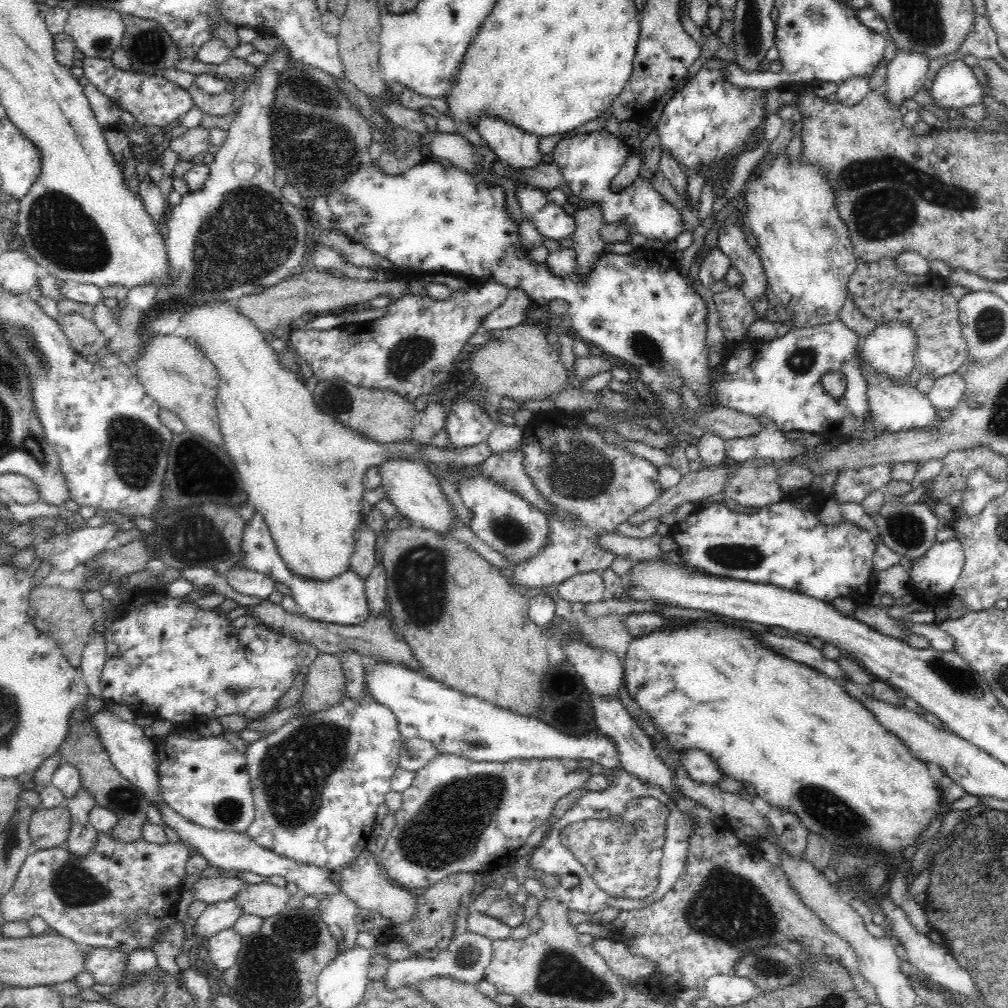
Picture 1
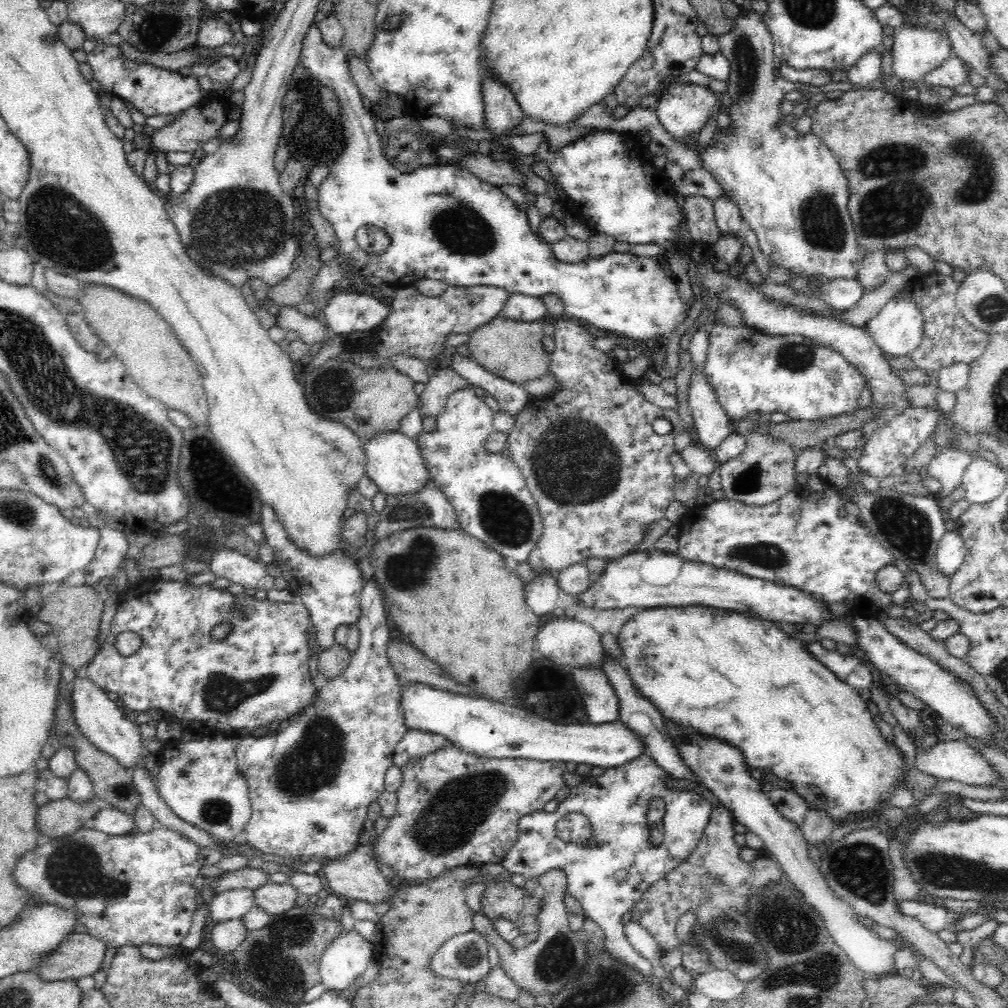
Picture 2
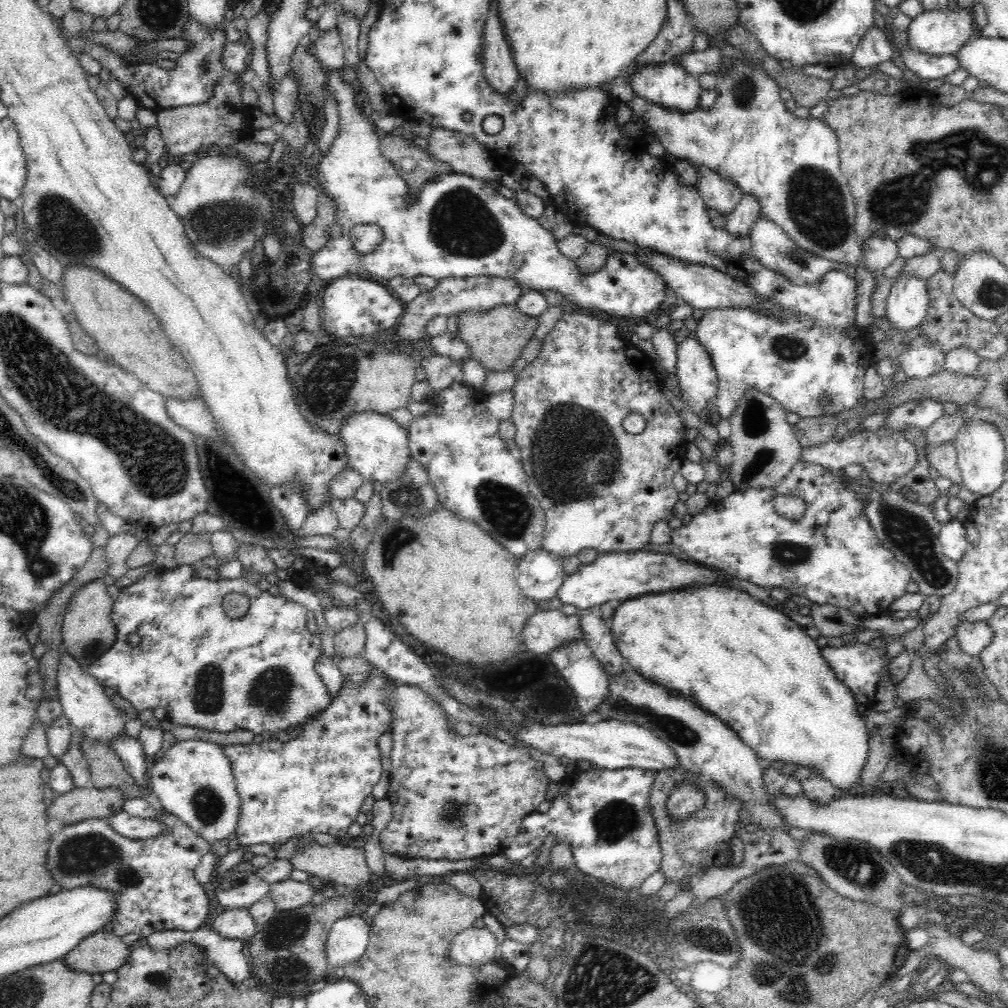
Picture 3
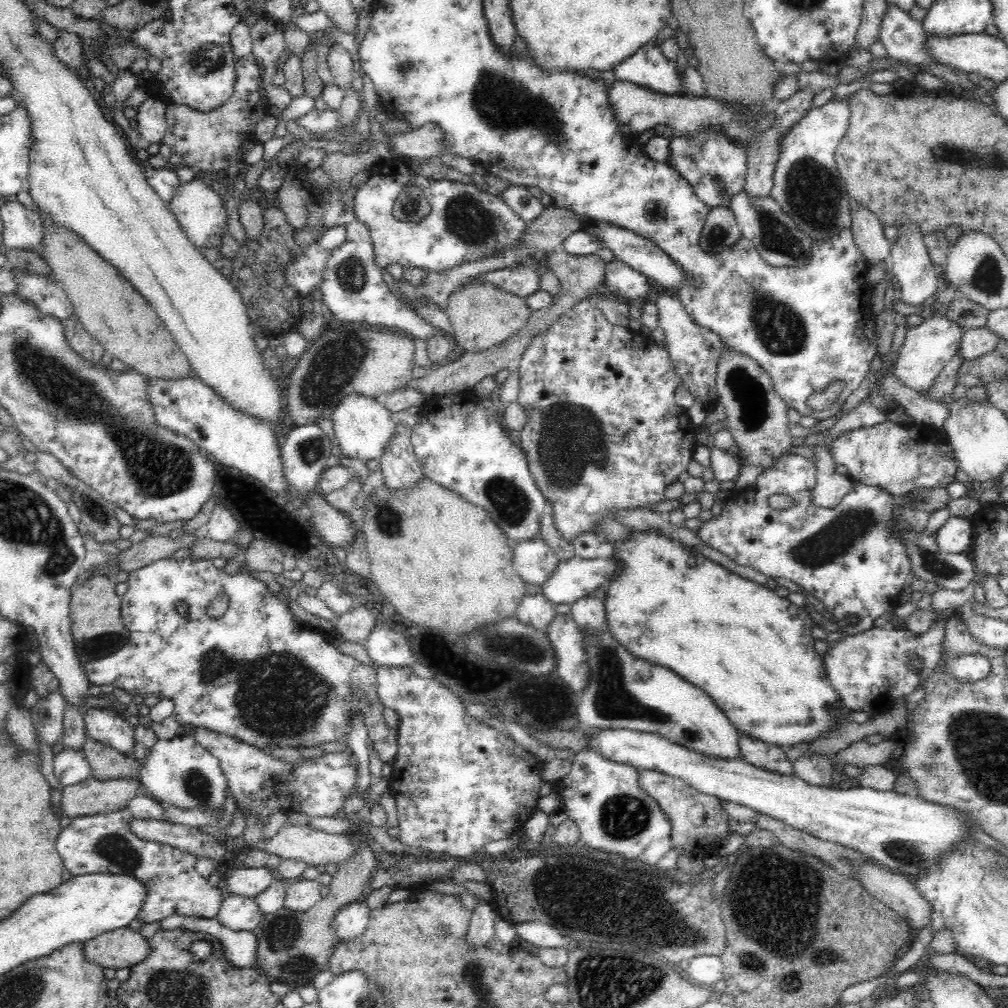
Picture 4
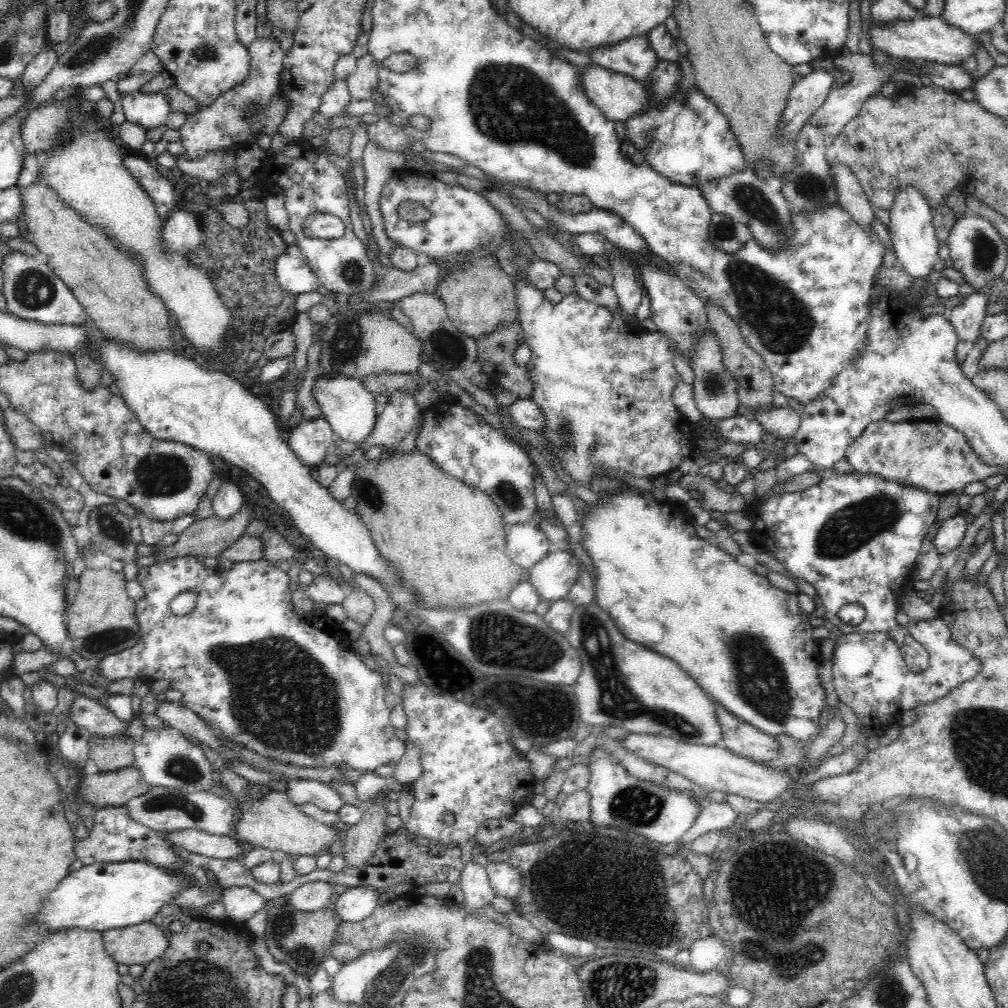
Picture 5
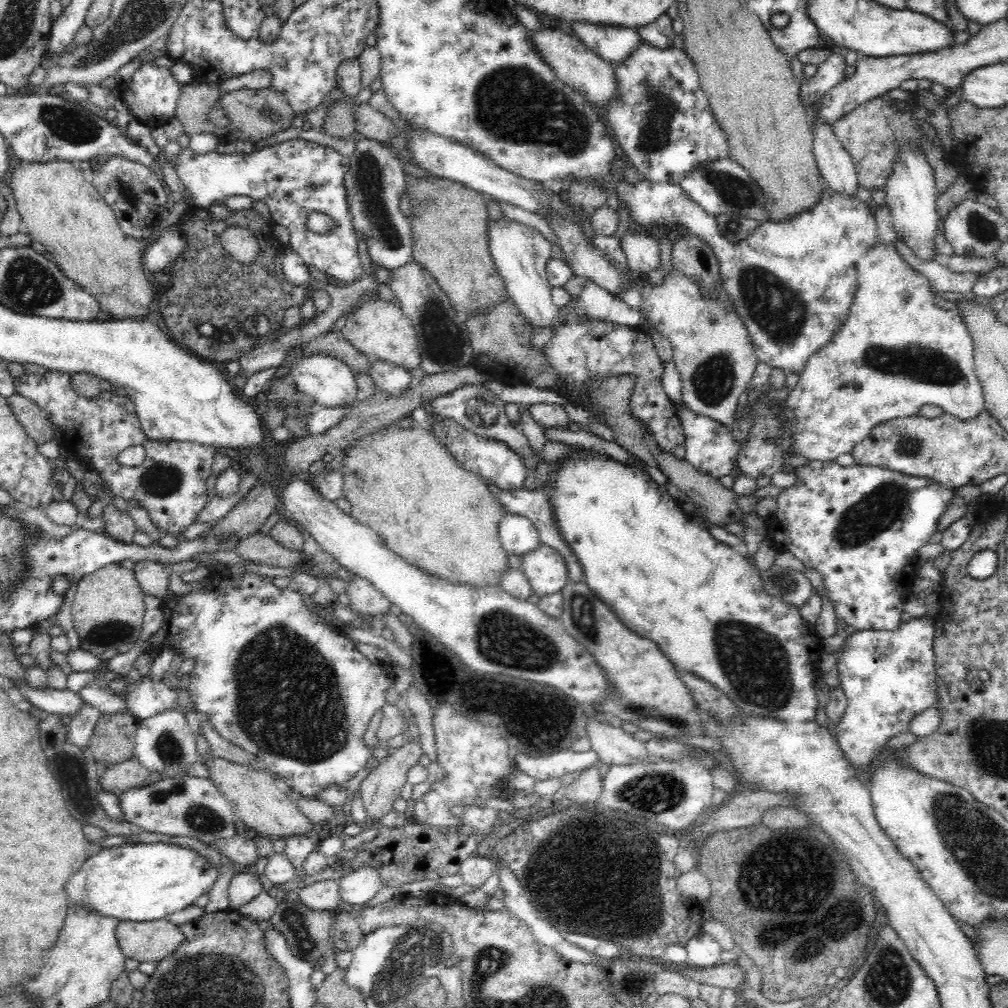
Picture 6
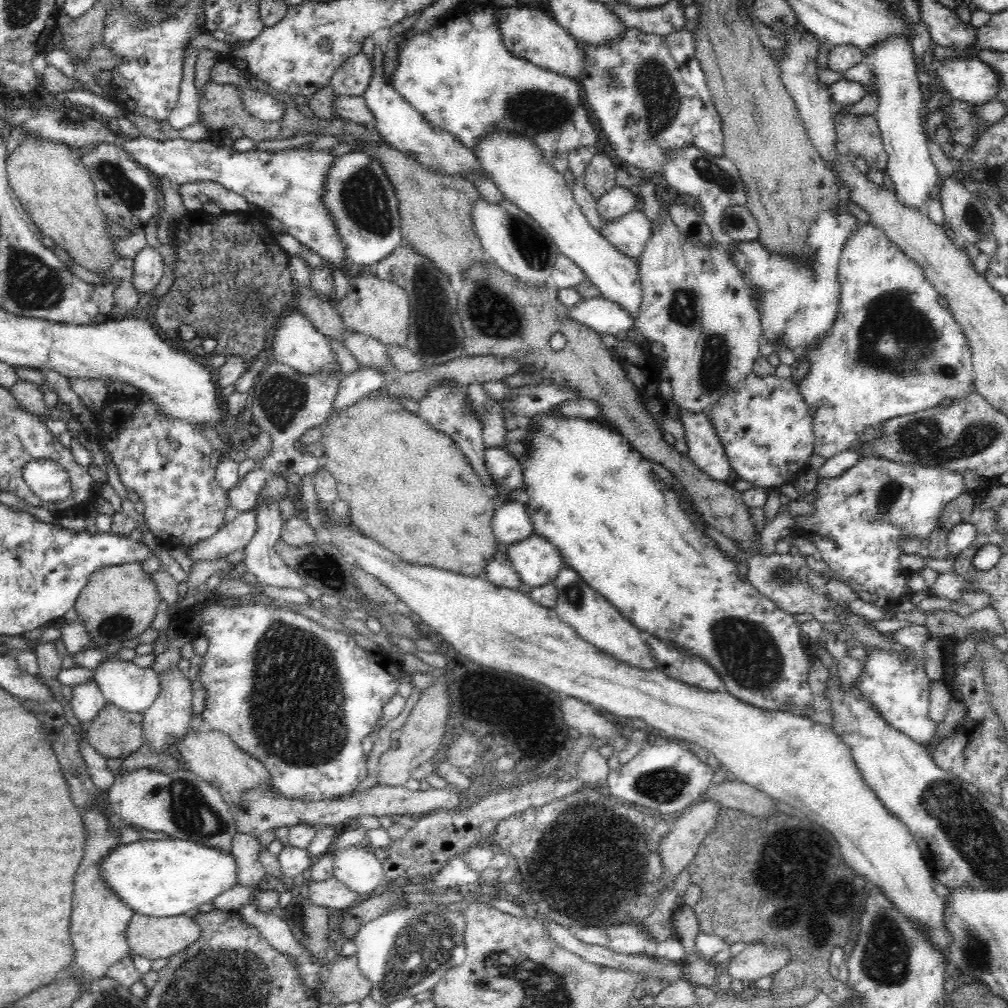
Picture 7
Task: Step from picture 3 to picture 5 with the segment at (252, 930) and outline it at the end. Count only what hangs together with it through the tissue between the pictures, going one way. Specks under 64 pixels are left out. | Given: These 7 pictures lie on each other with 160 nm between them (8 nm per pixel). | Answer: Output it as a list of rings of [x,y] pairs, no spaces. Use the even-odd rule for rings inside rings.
[[[230,887],[223,892],[227,919],[245,924],[265,907],[265,898],[248,887]]]

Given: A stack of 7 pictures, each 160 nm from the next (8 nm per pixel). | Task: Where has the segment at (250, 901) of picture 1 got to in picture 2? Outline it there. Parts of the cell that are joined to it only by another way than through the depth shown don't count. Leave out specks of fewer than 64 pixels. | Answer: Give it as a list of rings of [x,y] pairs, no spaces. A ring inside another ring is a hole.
[[[288,882],[283,884],[266,883],[253,890],[254,905],[268,915],[277,915],[290,910],[298,898],[298,893]]]

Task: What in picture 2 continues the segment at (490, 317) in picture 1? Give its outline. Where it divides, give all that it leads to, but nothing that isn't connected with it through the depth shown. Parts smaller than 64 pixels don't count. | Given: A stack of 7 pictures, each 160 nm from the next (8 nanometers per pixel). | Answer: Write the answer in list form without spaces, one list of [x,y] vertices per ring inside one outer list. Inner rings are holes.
[[[512,293],[504,304],[504,308],[496,314],[504,319],[524,322],[534,322],[545,315],[547,315],[546,307],[541,298],[522,293]]]

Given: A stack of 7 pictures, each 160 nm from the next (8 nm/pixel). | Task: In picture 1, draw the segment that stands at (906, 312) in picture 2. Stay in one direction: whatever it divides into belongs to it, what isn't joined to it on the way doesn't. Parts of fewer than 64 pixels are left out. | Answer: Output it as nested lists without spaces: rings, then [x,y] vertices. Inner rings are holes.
[[[892,321],[877,325],[877,327],[864,339],[861,344],[861,356],[868,367],[876,373],[884,373],[889,382],[893,384],[909,384],[909,375],[915,368],[916,337],[910,325]]]

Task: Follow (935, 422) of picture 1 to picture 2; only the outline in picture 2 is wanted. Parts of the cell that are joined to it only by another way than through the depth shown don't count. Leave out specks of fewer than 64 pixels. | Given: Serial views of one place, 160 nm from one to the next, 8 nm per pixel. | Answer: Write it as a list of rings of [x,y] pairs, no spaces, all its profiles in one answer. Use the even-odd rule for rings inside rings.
[[[707,260],[704,270],[700,270],[701,278],[703,286],[708,288],[710,293],[718,294],[720,301],[723,299],[725,302],[735,304],[743,312],[743,319],[749,327],[753,327],[761,333],[786,338],[798,334],[806,336],[822,346],[835,349],[850,365],[856,367],[856,371],[862,375],[866,388],[870,392],[870,409],[874,411],[872,420],[864,422],[858,428],[864,439],[864,444],[878,429],[887,425],[893,418],[900,416],[906,409],[914,407],[911,406],[907,397],[906,383],[902,381],[901,376],[897,375],[897,371],[892,370],[888,360],[880,351],[880,347],[874,343],[866,329],[838,322],[836,319],[822,319],[822,317],[812,317],[806,313],[800,313],[792,305],[782,305],[782,302],[778,303],[778,300],[773,301],[766,298],[764,294],[754,290],[743,277],[734,279],[730,274],[714,273]]]

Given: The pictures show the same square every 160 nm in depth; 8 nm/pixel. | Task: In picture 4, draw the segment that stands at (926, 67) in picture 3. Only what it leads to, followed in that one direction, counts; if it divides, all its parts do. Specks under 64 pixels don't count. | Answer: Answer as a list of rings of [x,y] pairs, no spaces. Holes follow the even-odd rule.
[[[890,5],[882,19],[879,40],[890,58],[906,66],[929,67],[938,63],[930,54],[930,45],[921,22],[914,21],[907,12]]]

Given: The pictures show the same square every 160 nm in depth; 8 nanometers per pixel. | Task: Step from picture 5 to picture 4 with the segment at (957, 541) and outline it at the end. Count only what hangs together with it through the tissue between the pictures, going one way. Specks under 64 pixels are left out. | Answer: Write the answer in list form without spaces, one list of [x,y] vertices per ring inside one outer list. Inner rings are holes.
[[[950,515],[935,534],[940,552],[957,554],[963,557],[972,540],[974,523],[971,519]]]

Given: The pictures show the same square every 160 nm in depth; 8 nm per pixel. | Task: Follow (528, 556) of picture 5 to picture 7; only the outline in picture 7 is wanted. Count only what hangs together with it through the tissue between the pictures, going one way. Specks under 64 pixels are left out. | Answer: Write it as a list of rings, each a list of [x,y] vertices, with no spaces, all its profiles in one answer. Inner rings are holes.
[[[516,501],[497,504],[492,528],[497,542],[504,544],[516,544],[536,534],[527,506]]]

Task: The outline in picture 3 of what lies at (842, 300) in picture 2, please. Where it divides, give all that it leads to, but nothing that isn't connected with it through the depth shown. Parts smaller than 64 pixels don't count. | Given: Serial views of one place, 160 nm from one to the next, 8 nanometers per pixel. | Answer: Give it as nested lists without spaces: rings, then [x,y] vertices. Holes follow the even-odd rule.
[[[762,215],[756,219],[751,233],[751,252],[754,259],[762,266],[780,273],[794,285],[817,285],[824,280],[826,273],[833,269],[830,261],[795,248],[792,240],[786,236],[784,231]]]

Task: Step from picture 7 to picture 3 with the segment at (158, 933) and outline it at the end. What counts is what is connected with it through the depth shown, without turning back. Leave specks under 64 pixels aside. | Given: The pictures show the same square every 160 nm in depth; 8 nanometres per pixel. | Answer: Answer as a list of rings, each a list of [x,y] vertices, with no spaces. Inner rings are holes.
[[[96,931],[82,938],[61,960],[72,971],[102,974],[118,970],[128,956],[128,948],[112,931]]]

